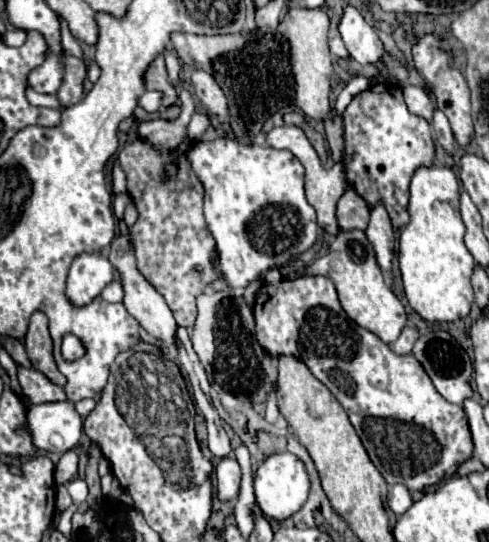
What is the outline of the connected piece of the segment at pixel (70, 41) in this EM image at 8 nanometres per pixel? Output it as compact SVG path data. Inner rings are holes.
M58 16L58 18L60 18L60 26L62 26L62 46L64 46L70 54L74 54L74 56L80 56L80 58L82 58L82 50L80 50L80 46L78 46L78 42L76 42L76 38L70 34L68 22L66 22L62 16Z

